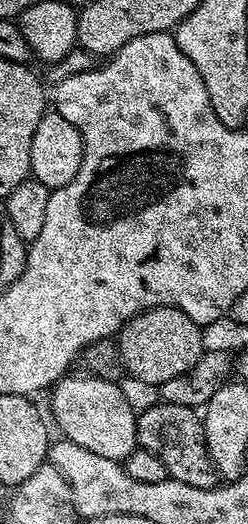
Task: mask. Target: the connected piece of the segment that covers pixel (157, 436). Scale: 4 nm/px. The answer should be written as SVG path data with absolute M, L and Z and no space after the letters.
M157 401L154 407L143 410L137 417L137 445L155 453L163 461L165 474L170 479L195 489L211 489L218 486L219 476L207 453L205 425L202 416L194 408Z

